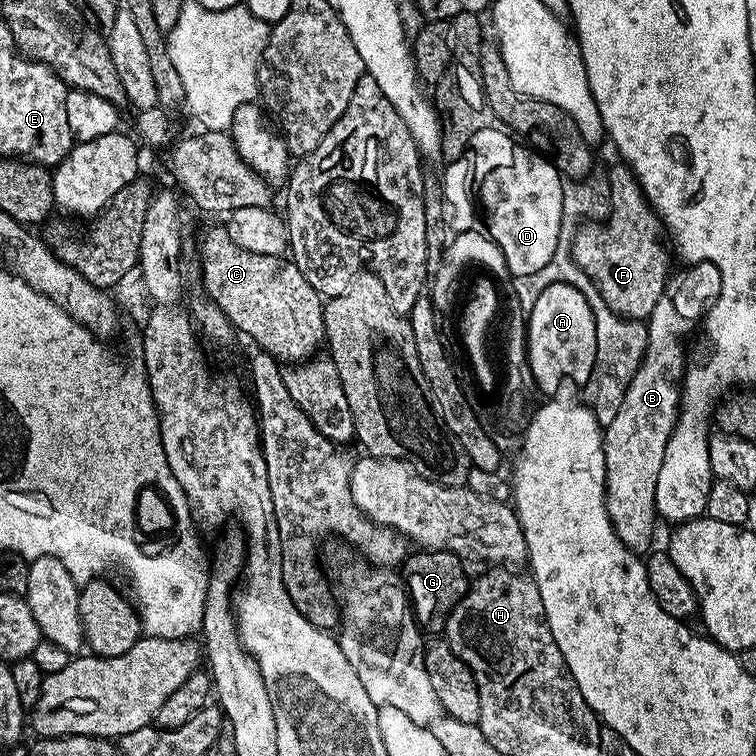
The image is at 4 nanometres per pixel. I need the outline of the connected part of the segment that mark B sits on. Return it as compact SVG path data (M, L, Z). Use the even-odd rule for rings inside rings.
M693 264L683 270L681 276L673 275L669 279L664 296L658 298L658 306L654 306L652 315L648 317L648 349L644 360L626 390L626 398L622 398L622 410L618 410L614 422L603 429L606 510L618 538L637 554L647 553L653 547L652 535L658 525L658 470L662 470L662 458L666 458L666 446L676 428L676 417L680 415L680 389L686 359L676 335L687 330L688 324L684 320L703 321L710 305L720 296L722 286L718 266Z

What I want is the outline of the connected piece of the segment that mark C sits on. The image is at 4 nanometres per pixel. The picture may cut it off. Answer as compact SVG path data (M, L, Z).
M227 227L212 228L200 240L200 276L204 279L203 291L230 318L237 333L245 332L256 343L257 349L266 351L280 362L303 362L317 353L325 343L324 306L319 292L306 282L302 270L284 256L254 254L236 244Z

